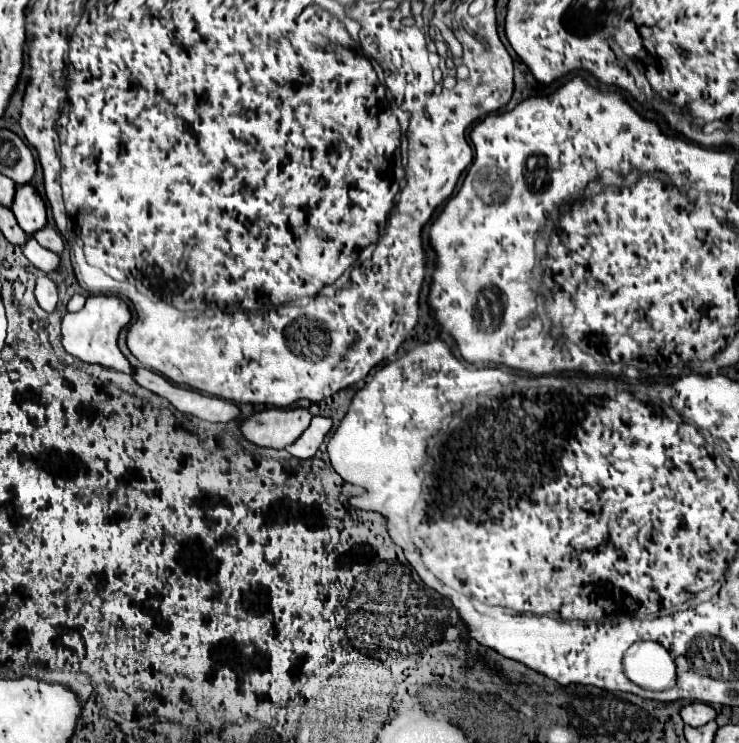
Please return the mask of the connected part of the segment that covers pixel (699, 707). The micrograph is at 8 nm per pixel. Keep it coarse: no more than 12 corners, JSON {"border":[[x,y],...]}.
{"border":[[687,704],[681,718],[689,726],[703,726],[717,718],[713,706]]}

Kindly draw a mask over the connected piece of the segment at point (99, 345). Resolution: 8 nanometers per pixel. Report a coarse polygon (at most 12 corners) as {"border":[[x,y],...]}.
{"border":[[93,294],[63,318],[63,348],[133,374],[117,346],[129,306]]}

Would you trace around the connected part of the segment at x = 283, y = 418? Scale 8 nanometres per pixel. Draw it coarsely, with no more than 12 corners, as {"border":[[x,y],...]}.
{"border":[[271,408],[243,422],[247,440],[287,448],[309,426],[307,408]]}

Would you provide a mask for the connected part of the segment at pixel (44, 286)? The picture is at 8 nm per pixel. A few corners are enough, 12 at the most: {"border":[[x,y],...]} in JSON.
{"border":[[49,276],[37,278],[35,298],[43,310],[57,304],[57,286]]}

